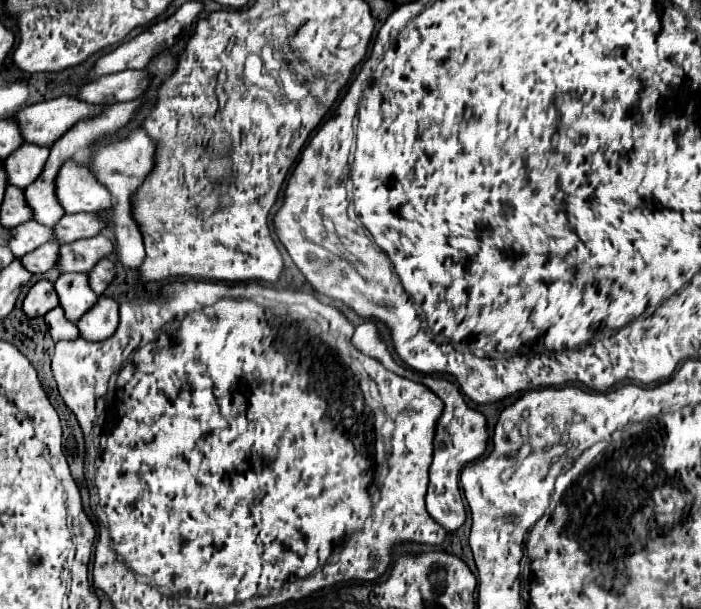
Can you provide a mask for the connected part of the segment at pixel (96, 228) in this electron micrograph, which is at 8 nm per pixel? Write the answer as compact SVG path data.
M65 214L55 226L57 244L69 244L81 238L91 238L107 228L107 222L97 214Z

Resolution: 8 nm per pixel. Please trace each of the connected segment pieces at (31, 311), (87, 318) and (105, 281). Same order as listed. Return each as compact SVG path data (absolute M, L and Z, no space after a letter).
M39 280L35 286L31 286L31 290L27 292L21 310L25 312L25 316L35 318L35 316L45 316L49 310L53 310L59 304L57 294L53 290L53 284L47 280Z
M101 296L97 304L77 322L81 338L99 342L111 336L119 324L119 304L107 296Z
M101 258L101 260L91 268L91 272L89 272L87 276L89 276L89 286L91 286L91 290L93 290L97 296L101 296L101 294L105 292L105 288L109 286L109 282L113 280L113 276L115 276L115 266L113 266L113 262L111 262L109 258Z

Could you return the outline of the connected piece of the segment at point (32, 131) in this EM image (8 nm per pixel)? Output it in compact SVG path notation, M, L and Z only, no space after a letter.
M59 96L47 102L21 108L13 120L19 126L23 142L37 146L51 146L55 138L63 136L77 120L95 116L103 106L91 106L73 96Z

